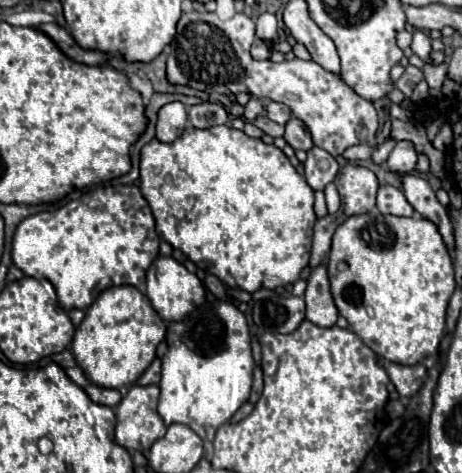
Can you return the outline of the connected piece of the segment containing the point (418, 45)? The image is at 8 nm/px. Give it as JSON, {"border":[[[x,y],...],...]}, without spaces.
{"border":[[[415,31],[413,33],[413,41],[411,41],[411,49],[413,49],[413,53],[417,55],[417,57],[421,57],[427,65],[431,65],[431,40],[430,37],[427,37],[427,33],[423,33],[423,31]]]}

